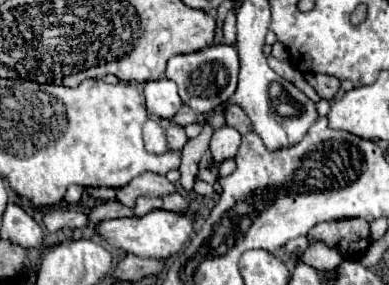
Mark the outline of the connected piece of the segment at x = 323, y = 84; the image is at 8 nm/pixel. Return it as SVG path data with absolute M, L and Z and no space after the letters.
M309 73L305 75L305 79L315 87L315 91L323 97L323 99L331 99L337 89L341 87L341 81L337 77L331 77L331 75L317 75L317 73Z

